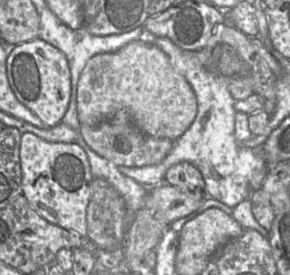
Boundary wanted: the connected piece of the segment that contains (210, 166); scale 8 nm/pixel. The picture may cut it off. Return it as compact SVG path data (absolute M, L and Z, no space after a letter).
M146 29L139 34L140 37L160 45L171 56L177 66L176 71L186 79L195 93L197 114L190 127L174 141L171 151L161 163L143 167L119 166L118 170L144 187L150 188L166 184L164 176L171 166L179 162L188 162L201 173L205 182L206 196L234 208L249 198L250 182L254 173L263 169L264 160L259 152L246 147L235 137L235 100L229 92L229 85L203 68L196 51L183 50L168 38L155 36Z

